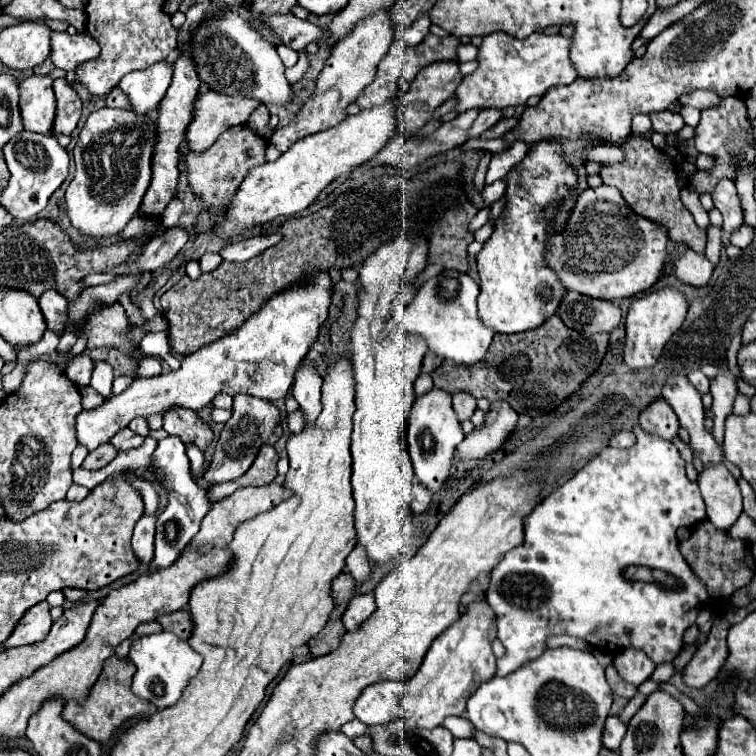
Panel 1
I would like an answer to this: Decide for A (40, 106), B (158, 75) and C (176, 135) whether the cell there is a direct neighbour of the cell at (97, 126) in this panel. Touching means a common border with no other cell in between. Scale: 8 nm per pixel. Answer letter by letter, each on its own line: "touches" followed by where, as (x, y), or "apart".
A: apart
B: touches (137, 113)
C: touches (151, 166)

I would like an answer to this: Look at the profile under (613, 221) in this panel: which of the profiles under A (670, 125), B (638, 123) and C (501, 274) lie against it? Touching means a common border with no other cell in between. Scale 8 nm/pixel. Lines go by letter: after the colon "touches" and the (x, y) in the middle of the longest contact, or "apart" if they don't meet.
A: apart
B: apart
C: touches (550, 266)

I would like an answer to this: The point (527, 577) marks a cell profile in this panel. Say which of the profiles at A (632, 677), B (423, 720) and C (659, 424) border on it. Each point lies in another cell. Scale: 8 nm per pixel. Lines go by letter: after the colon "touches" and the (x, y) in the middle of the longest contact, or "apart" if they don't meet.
A: touches (641, 650)
B: touches (494, 615)
C: touches (653, 434)

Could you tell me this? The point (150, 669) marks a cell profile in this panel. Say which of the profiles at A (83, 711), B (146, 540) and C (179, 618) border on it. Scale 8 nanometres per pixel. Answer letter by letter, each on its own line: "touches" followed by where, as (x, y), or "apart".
A: touches (132, 688)
B: apart
C: touches (176, 634)

